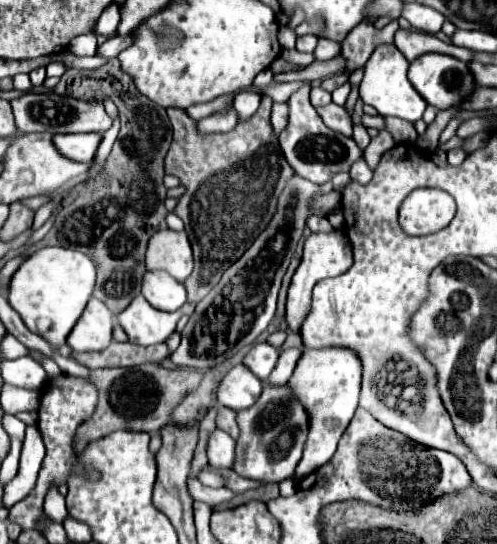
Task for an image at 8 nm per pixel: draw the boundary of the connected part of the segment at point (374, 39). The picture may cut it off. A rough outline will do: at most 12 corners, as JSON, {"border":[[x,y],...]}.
{"border":[[398,21],[382,29],[358,23],[342,41],[346,69],[322,81],[324,89],[344,85],[374,47],[392,43]]}

